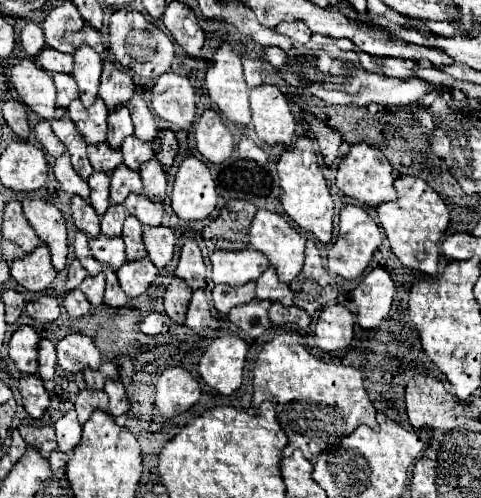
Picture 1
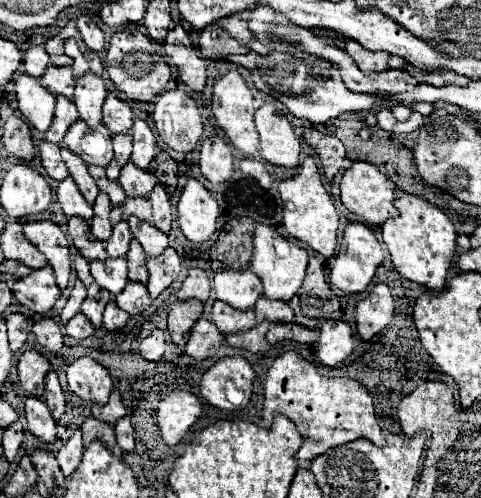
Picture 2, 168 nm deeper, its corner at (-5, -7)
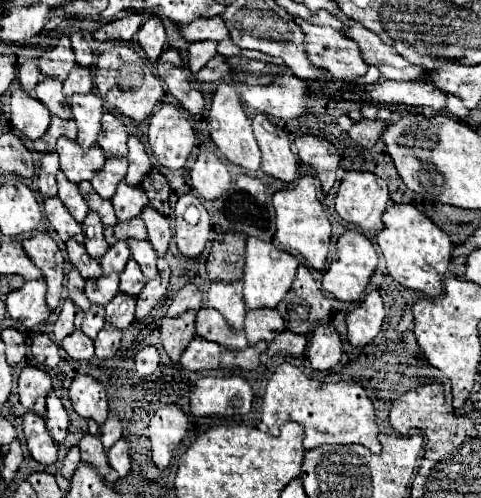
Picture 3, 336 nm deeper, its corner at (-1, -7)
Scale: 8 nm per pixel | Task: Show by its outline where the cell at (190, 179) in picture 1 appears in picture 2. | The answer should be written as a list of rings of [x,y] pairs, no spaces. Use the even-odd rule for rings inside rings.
[[[191,177],[177,203],[177,215],[183,235],[195,243],[201,243],[215,231],[219,203],[199,179]]]

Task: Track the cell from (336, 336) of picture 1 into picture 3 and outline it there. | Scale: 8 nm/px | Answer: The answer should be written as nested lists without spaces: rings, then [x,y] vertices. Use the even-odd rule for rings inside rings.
[[[319,323],[311,335],[307,359],[315,371],[327,371],[341,359],[341,339],[331,323]]]

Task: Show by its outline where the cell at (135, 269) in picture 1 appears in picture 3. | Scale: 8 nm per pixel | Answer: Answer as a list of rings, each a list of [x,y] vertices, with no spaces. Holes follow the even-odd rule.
[[[117,293],[113,301],[105,305],[105,321],[115,329],[127,329],[133,323],[133,313],[135,313],[135,299],[125,293]]]

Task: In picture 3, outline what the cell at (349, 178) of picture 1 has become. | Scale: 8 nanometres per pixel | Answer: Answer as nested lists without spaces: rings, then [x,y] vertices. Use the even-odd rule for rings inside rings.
[[[347,171],[335,197],[337,215],[369,233],[379,233],[383,229],[381,215],[387,207],[389,193],[387,187],[379,185],[373,173]]]

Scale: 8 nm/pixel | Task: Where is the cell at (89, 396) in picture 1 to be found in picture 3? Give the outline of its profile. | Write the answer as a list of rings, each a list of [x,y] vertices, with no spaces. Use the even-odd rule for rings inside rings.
[[[85,435],[79,443],[79,449],[81,449],[81,461],[87,463],[87,465],[93,465],[97,469],[97,473],[103,479],[107,479],[111,467],[107,463],[107,455],[105,455],[101,441],[95,435]]]

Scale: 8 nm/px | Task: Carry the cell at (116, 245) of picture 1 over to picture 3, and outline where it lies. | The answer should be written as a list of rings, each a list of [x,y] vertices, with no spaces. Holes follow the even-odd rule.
[[[107,275],[89,279],[85,283],[85,295],[93,305],[107,305],[119,293],[119,275]]]

